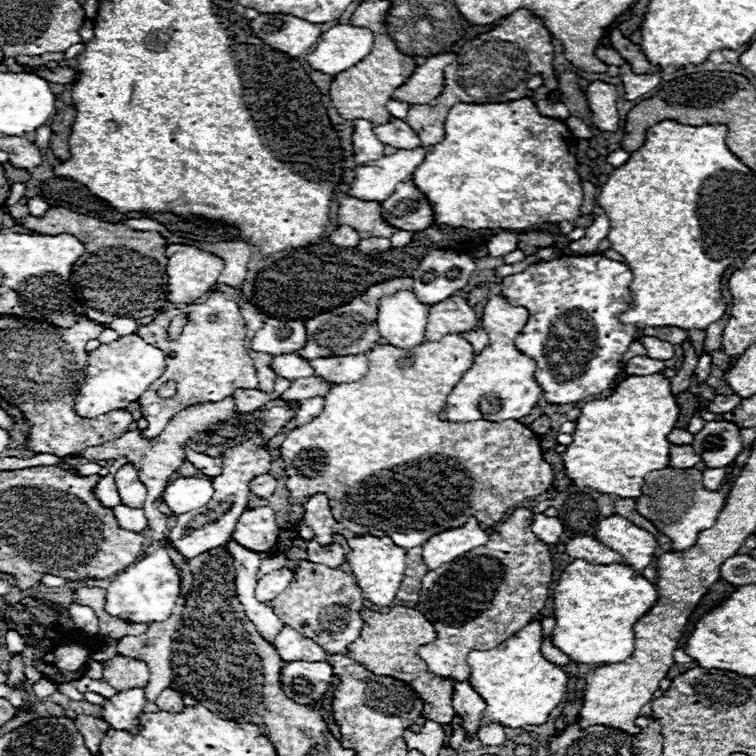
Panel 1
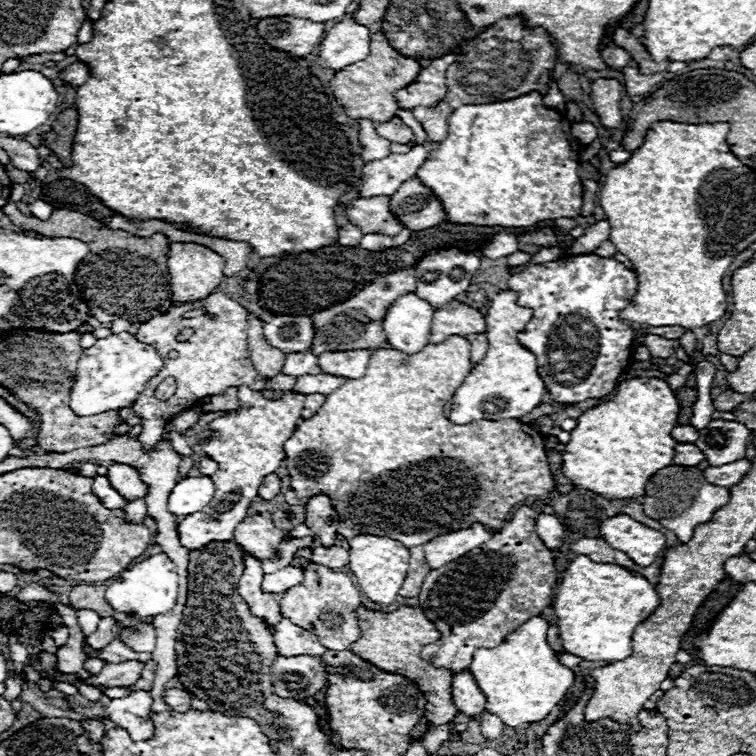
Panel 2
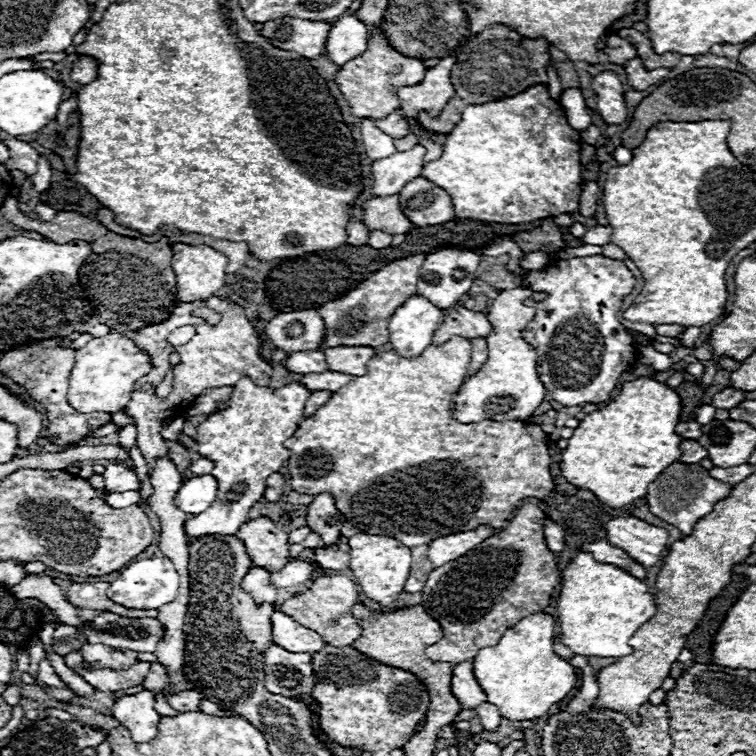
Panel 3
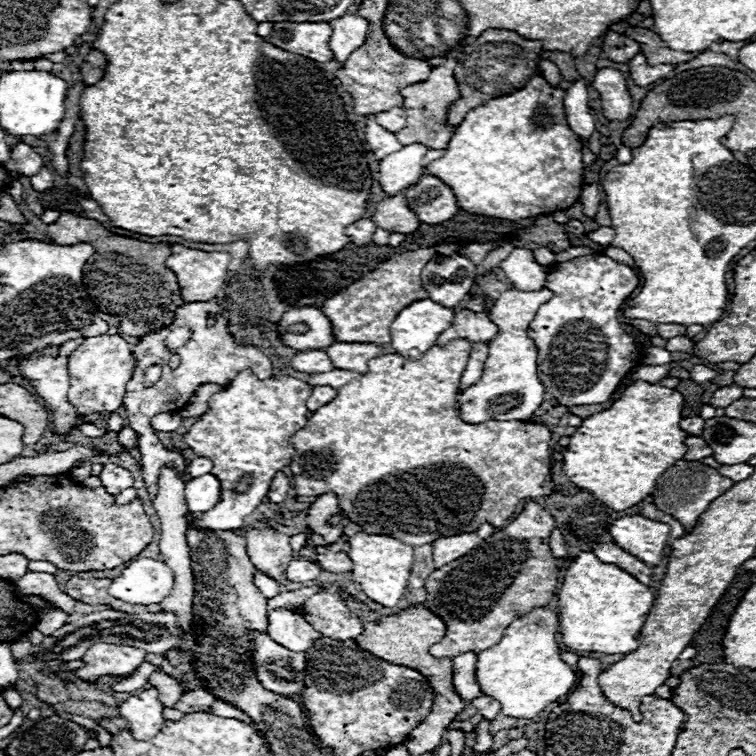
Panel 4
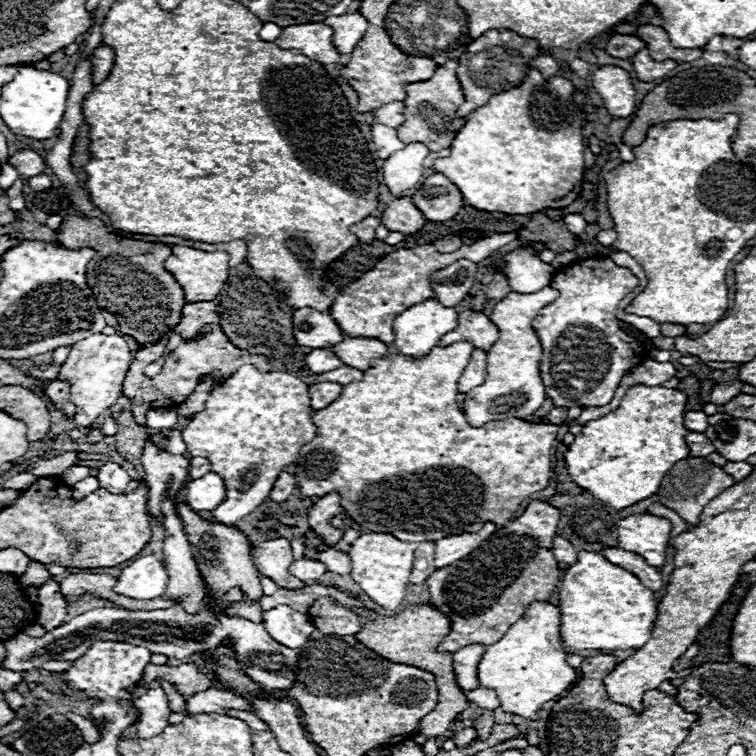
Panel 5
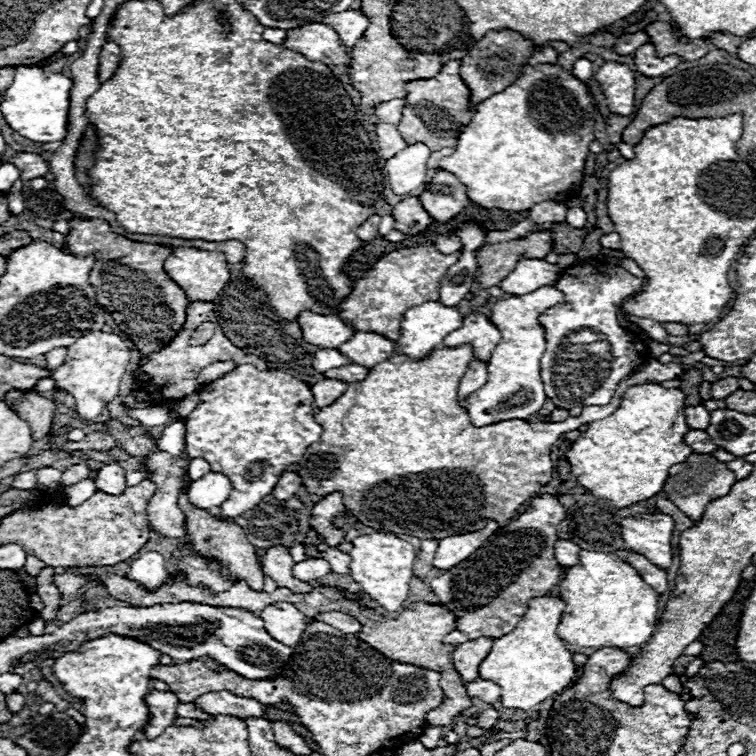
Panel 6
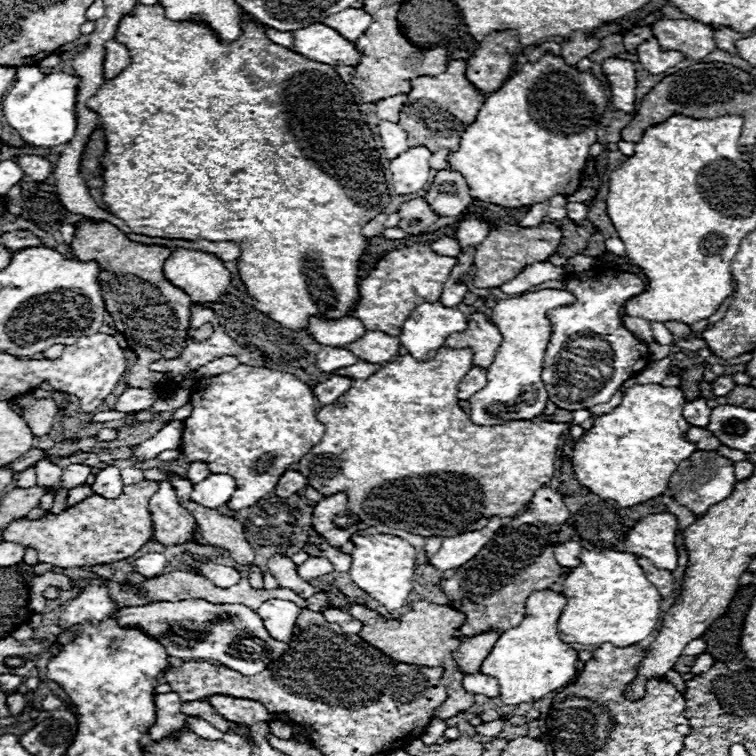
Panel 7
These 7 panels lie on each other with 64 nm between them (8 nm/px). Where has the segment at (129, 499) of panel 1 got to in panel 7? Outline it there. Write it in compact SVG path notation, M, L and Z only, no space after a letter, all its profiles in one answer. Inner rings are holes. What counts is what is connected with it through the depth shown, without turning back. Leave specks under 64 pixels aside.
M106 466L104 470L100 470L92 484L92 492L106 496L106 498L120 496L122 488L124 488L124 482L120 476L120 468L116 468L116 466Z

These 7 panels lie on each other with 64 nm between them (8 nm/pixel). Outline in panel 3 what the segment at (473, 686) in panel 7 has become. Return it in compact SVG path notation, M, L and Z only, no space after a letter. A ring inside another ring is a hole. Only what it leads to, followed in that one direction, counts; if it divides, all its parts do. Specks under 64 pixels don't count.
M484 702L476 712L478 712L478 718L482 720L482 726L484 726L486 732L496 730L500 726L500 714L490 702Z

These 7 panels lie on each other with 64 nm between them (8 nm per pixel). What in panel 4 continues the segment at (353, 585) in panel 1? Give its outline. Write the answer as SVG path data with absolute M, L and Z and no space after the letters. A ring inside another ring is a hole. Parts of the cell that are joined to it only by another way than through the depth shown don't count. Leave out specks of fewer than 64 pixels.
M338 588L312 594L294 612L300 612L312 628L332 640L350 640L362 634L360 620L348 610L344 594Z

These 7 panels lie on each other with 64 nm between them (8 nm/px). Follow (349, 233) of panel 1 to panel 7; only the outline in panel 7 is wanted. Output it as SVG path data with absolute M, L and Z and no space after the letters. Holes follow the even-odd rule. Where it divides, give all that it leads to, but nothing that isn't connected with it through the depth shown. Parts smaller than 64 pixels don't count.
M378 214L376 218L372 218L368 224L364 224L362 228L362 234L366 238L376 238L376 236L382 236L382 224L386 220L386 214Z

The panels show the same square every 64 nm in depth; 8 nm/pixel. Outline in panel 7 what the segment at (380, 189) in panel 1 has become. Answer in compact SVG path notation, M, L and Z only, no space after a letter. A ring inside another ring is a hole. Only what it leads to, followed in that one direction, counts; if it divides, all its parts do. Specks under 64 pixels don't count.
M412 146L406 152L402 152L398 158L390 160L389 168L393 192L398 196L416 194L428 184L430 174L430 150L426 146Z

